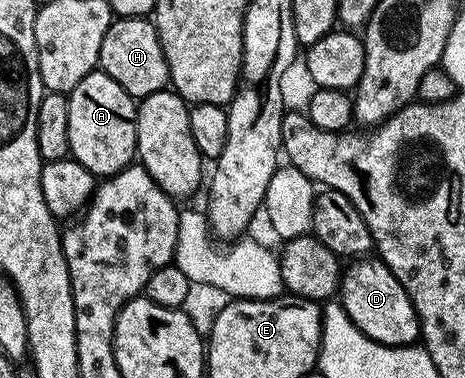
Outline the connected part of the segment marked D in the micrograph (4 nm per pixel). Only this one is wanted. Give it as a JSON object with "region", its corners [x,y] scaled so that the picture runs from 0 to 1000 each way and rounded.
{"region":[[[774,683],[738,712],[727,799],[744,820],[753,852],[804,905],[845,915],[886,915],[905,897],[903,844],[856,735],[815,683]]]}

